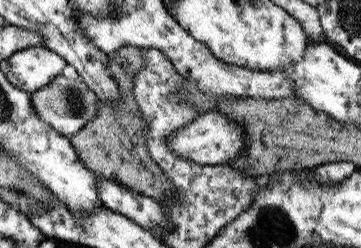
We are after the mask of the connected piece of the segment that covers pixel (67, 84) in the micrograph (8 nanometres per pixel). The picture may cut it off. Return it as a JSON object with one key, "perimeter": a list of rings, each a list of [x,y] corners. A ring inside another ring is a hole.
{"perimeter":[[[57,76],[51,84],[43,86],[41,90],[30,94],[33,109],[37,111],[38,117],[47,124],[51,124],[53,130],[63,136],[73,136],[79,130],[85,129],[86,124],[95,118],[96,95],[79,78],[64,78]]]}

